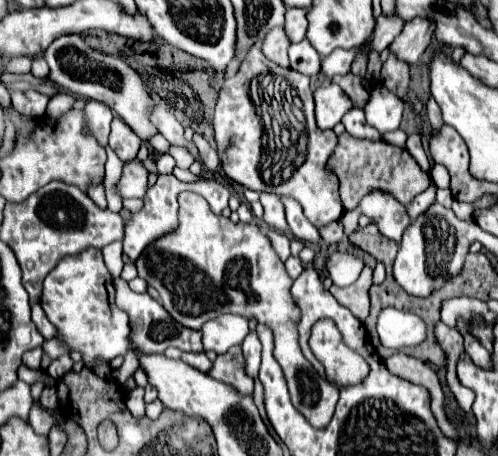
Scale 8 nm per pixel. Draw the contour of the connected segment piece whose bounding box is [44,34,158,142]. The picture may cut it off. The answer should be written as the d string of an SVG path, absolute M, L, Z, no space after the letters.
M81 34L64 35L52 42L44 52L44 58L50 66L48 80L60 84L64 90L82 96L86 100L98 100L106 104L116 116L120 116L144 142L148 142L158 128L150 122L150 110L154 108L154 100L146 90L140 74L130 68L120 56L104 54L90 48Z

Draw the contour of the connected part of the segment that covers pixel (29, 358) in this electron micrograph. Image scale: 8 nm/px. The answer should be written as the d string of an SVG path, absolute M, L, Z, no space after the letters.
M34 348L34 350L26 352L22 360L24 360L24 364L26 364L28 368L38 370L38 368L40 368L40 356L42 356L42 348Z

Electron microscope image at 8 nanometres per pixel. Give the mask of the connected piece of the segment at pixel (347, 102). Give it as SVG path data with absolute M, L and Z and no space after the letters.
M338 84L320 86L314 92L316 100L316 122L322 130L334 128L342 116L352 108L352 100L342 92Z

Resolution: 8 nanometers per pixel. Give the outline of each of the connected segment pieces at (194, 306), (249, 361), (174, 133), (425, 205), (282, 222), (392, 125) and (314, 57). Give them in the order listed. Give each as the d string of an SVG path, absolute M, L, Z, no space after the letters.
M182 192L178 204L178 230L142 252L136 260L138 276L160 292L160 302L168 314L192 330L200 330L204 322L226 312L266 324L274 334L274 358L284 370L294 408L314 428L328 426L338 402L338 388L326 384L300 352L296 330L300 308L290 294L294 280L286 274L270 238L256 224L232 224L228 218L214 218L200 194Z
M250 332L246 340L242 342L242 354L244 354L244 366L246 374L250 378L258 378L258 368L260 368L260 340L256 332Z
M156 106L156 112L152 112L152 120L156 120L156 126L160 128L160 134L166 136L166 140L168 140L170 144L186 148L186 150L194 156L194 160L200 160L196 146L194 146L190 140L184 140L184 128L182 128L182 124L176 120L174 114L170 114L170 112L168 112L166 108L162 108L162 106Z
M432 184L432 186L428 186L428 190L424 190L422 194L416 196L416 200L408 206L408 214L410 214L412 218L416 218L416 216L424 214L434 202L436 202L436 186Z
M262 192L260 194L260 202L264 206L264 222L276 230L286 232L288 224L286 224L286 216L284 216L284 206L280 196L272 194L272 192Z
M382 84L372 86L370 100L364 106L364 112L368 124L374 126L382 136L386 132L398 130L402 120L402 110L404 110L404 102L398 96L394 96L390 90L386 90L386 86Z
M308 40L292 44L288 50L288 56L290 56L290 68L292 70L306 74L306 76L320 74L322 58L318 52L314 52L314 48L312 48L312 44L308 44Z

